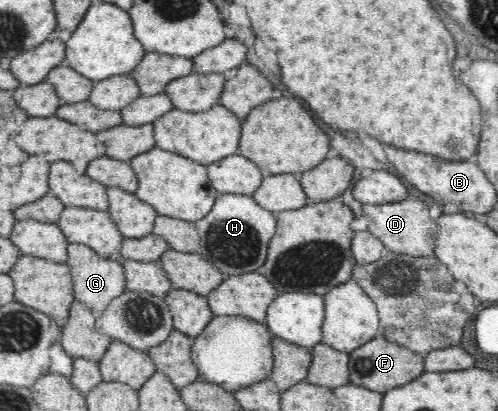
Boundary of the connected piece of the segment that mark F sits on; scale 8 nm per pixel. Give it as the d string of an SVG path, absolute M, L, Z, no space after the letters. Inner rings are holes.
M375 337L349 353L348 370L354 385L384 394L388 389L408 383L410 379L424 373L424 354L410 351L401 344Z

